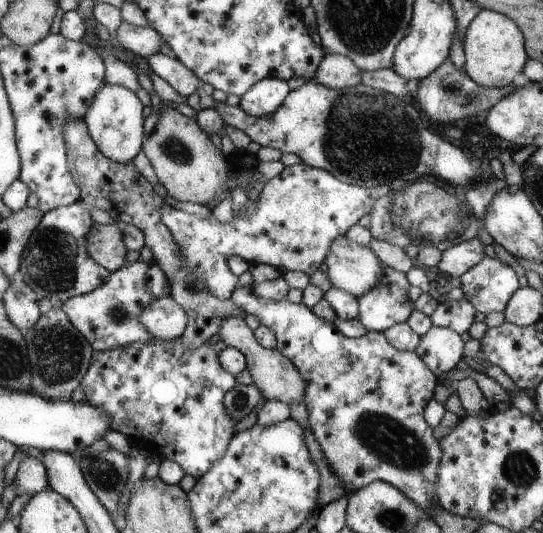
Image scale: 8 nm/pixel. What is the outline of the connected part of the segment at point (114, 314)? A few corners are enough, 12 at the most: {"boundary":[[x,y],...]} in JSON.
{"boundary":[[142,259],[62,304],[95,352],[151,342]]}

